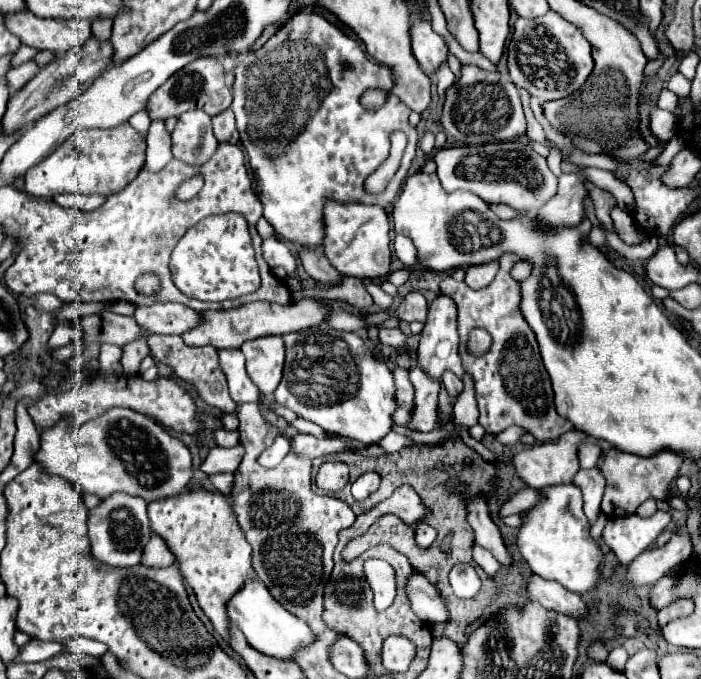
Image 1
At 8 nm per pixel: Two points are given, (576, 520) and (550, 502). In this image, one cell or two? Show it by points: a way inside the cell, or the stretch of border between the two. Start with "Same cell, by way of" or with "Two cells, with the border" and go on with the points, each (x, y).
Same cell, by way of (574, 522)

